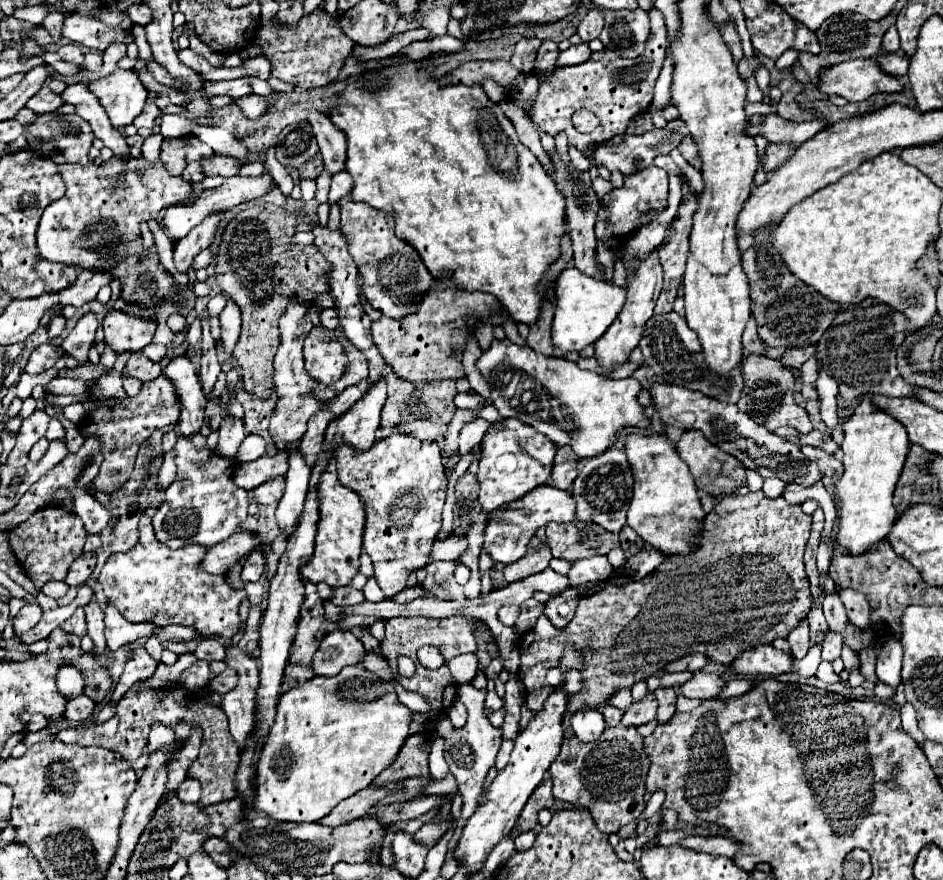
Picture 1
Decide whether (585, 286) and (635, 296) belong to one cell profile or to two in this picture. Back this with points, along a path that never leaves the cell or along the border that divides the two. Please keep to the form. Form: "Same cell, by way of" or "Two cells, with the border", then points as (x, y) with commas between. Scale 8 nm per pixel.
Two cells, with the border (594, 344), (610, 329), (610, 326), (613, 325), (613, 323), (619, 318), (622, 308), (625, 306), (626, 303), (625, 288)

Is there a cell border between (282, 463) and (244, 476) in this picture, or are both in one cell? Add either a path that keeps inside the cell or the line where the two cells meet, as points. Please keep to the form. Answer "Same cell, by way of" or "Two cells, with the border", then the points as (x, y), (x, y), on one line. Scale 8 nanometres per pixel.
Same cell, by way of (270, 473)

